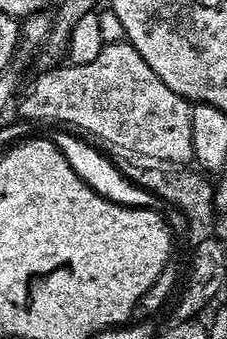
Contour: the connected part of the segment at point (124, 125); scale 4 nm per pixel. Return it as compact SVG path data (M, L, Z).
M126 40L118 42L106 43L103 51L97 56L97 60L89 60L89 64L77 64L76 66L70 64L60 64L50 70L42 71L38 75L40 78L36 80L31 86L31 91L27 95L22 95L21 101L18 103L19 110L27 118L32 118L33 121L39 122L44 118L47 122L64 122L64 127L74 129L79 132L81 130L88 130L91 134L96 134L97 137L103 138L102 141L106 144L121 144L121 148L133 148L133 152L142 152L145 156L157 156L157 160L169 160L170 162L176 160L191 160L195 157L195 149L193 148L193 124L191 123L191 107L192 103L186 98L173 92L172 89L161 80L161 76L157 76L157 72L153 72L153 68L149 68L149 64L145 64L145 60L141 60L141 56L133 47L131 43Z

